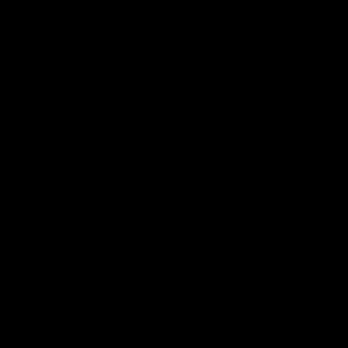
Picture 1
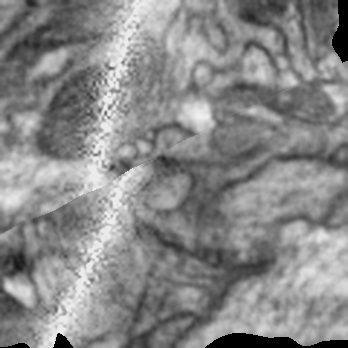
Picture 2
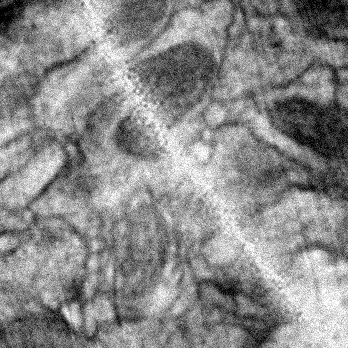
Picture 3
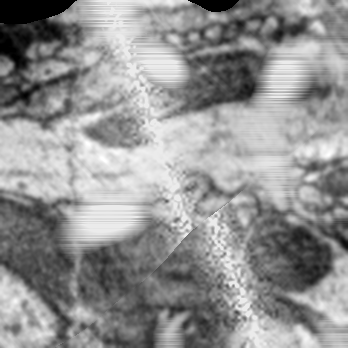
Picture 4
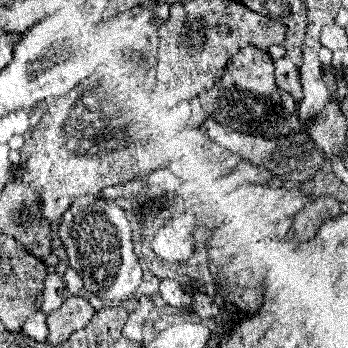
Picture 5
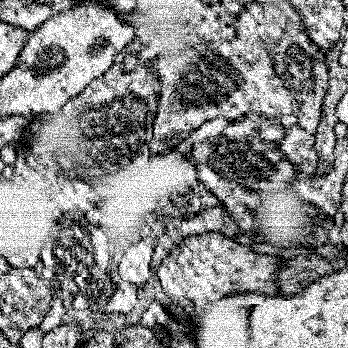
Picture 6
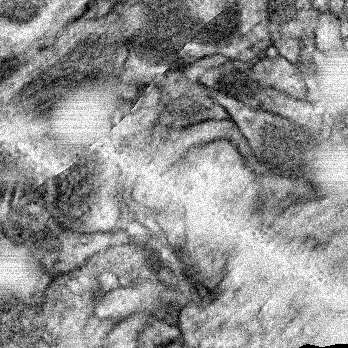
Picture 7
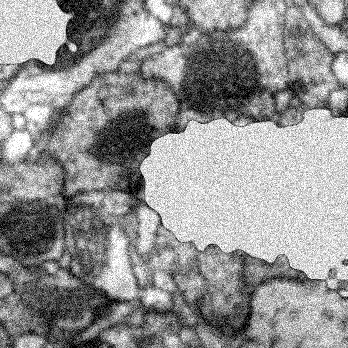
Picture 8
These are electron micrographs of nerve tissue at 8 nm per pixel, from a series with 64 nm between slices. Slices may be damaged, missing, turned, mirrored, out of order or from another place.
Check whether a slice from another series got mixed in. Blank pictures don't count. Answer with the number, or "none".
4

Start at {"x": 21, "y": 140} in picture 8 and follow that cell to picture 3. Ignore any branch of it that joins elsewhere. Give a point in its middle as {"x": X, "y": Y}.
{"x": 15, "y": 193}

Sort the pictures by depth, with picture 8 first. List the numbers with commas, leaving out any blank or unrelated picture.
8, 7, 6, 5, 3, 2

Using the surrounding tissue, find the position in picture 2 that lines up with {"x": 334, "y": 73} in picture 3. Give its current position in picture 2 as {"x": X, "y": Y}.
{"x": 269, "y": 57}

